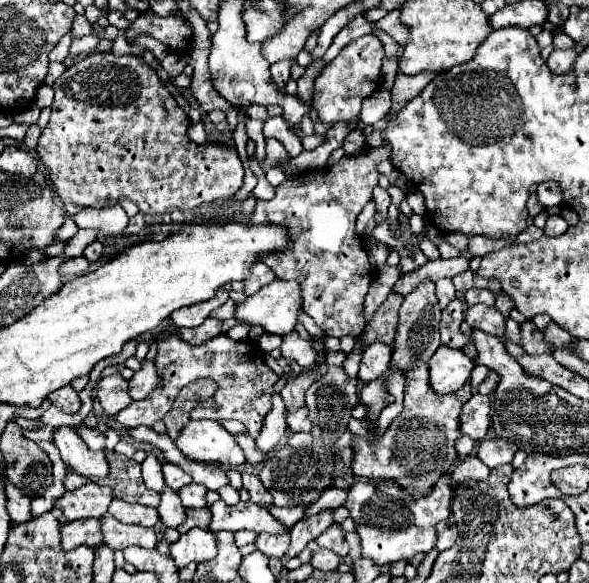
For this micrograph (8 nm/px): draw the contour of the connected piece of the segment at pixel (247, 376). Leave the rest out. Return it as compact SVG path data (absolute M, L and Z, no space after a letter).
M166 330L164 336L158 338L158 354L156 354L156 366L164 378L162 388L154 390L148 398L132 402L128 408L120 410L116 420L126 428L134 428L134 426L152 428L158 420L166 416L176 394L186 384L194 382L196 378L212 378L218 382L218 392L214 394L214 398L200 404L192 412L192 420L202 420L202 418L240 420L248 428L248 434L252 438L258 438L264 418L272 410L270 396L274 384L278 382L278 374L274 374L266 366L262 356L264 352L260 350L260 346L254 344L254 340L246 340L246 342L248 344L234 342L226 334L220 334L210 342L204 342L202 346L190 346L188 342L182 342L182 338L178 338L178 334L174 334L172 330Z

